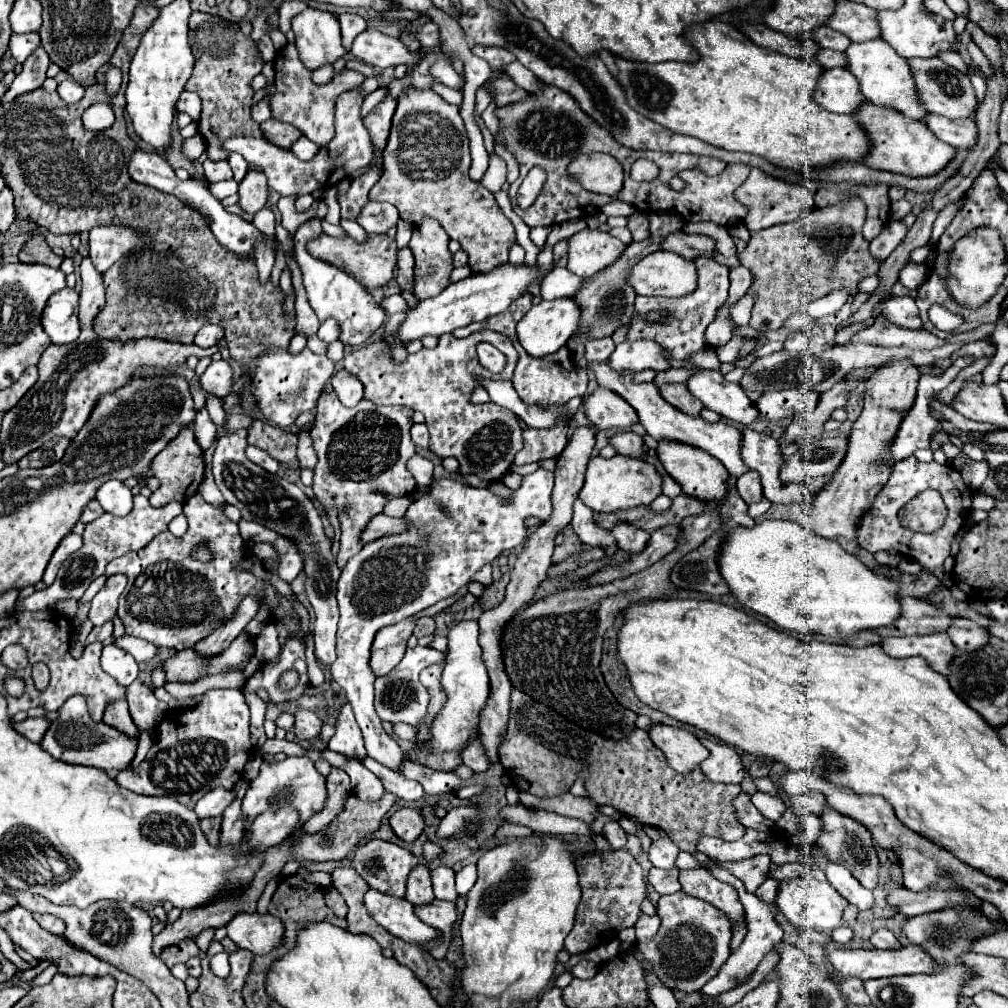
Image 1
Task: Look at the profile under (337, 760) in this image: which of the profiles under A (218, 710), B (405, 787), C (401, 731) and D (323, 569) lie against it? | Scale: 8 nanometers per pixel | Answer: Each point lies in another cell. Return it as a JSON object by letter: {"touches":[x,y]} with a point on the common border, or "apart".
{"A":"apart","B":{"touches":[374,774]},"C":"apart","D":"apart"}

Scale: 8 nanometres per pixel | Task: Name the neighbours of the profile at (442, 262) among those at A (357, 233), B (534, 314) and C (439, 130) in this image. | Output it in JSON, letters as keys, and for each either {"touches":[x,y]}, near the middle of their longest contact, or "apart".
{"A":"apart","B":"apart","C":{"touches":[438,222]}}

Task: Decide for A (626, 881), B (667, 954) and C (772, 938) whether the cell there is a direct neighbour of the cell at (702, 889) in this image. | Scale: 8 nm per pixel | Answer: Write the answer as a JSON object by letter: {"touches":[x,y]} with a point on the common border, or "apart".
{"A":"apart","B":{"touches":[710,904]},"C":{"touches":[734,890]}}

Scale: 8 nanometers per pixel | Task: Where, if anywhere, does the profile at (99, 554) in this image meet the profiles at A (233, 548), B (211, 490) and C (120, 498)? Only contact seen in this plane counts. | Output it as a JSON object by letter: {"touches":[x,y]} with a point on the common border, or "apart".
{"A":{"touches":[135,550]},"B":"apart","C":{"touches":[125,514]}}

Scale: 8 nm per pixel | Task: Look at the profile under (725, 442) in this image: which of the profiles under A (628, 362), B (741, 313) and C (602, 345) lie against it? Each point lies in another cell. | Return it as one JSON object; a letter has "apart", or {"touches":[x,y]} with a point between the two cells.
{"A":{"touches":[618,372]},"B":"apart","C":{"touches":[597,362]}}

